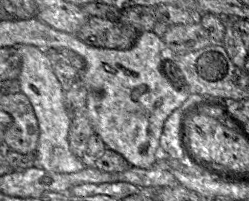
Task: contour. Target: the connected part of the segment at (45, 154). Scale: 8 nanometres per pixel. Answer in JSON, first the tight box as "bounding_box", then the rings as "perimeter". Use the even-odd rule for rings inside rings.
{"bounding_box":[17,45,88,173],"perimeter":[[[33,45],[17,47],[21,57],[21,71],[18,76],[20,89],[32,104],[39,126],[39,139],[34,152],[35,166],[55,173],[74,173],[88,165],[88,160],[75,156],[69,147],[68,134],[72,122],[65,107],[65,92],[57,79],[53,62],[46,51]]]}

